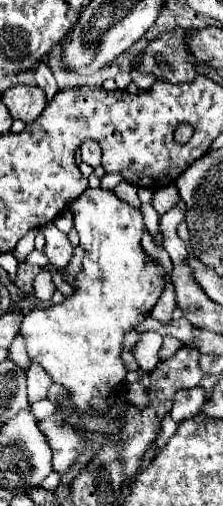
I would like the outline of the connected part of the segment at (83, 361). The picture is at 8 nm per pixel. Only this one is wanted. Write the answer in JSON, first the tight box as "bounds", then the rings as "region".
{"bounds":[21,188,167,474],"region":[[[101,188],[85,190],[69,208],[75,212],[75,230],[79,232],[79,244],[83,248],[81,272],[75,278],[73,294],[65,296],[61,304],[53,304],[47,310],[31,310],[21,322],[21,334],[25,336],[31,362],[39,362],[51,374],[53,382],[63,386],[67,392],[67,398],[63,400],[63,404],[59,404],[57,412],[39,422],[39,430],[45,434],[53,450],[53,470],[57,474],[67,474],[85,448],[83,428],[73,426],[71,422],[67,422],[67,418],[71,414],[105,416],[109,412],[109,396],[123,388],[127,376],[127,366],[121,360],[123,338],[149,316],[151,308],[157,304],[165,288],[167,274],[157,258],[147,254],[141,246],[141,236],[143,232],[147,232],[147,226],[143,224],[143,214],[139,208],[129,206],[113,192]]]}

